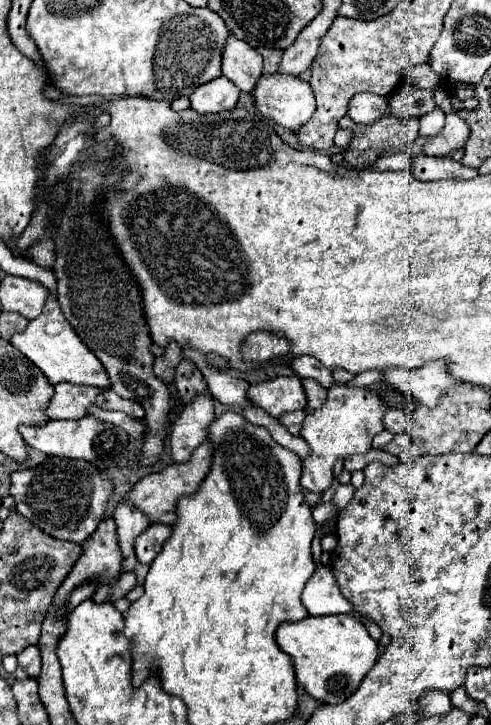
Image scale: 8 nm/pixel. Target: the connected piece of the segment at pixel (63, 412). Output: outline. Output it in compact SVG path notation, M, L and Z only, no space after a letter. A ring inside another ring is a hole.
M57 384L55 394L49 400L49 406L45 410L45 416L49 420L61 420L61 418L83 418L87 412L87 406L95 402L95 396L103 388L95 386L79 386L79 384Z

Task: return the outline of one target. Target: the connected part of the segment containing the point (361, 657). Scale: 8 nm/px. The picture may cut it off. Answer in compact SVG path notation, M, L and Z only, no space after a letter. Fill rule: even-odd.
M307 616L299 622L283 622L275 632L275 640L293 658L299 686L325 704L347 700L377 660L377 642L351 616Z

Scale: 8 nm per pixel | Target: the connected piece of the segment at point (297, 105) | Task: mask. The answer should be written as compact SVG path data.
M279 72L263 74L255 84L255 106L265 120L271 120L287 130L297 130L315 112L315 98L309 82L299 80L299 76L283 76Z

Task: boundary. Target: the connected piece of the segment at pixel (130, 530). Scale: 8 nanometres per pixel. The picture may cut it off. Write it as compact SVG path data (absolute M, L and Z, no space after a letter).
M127 502L117 504L113 518L117 522L119 546L123 552L123 572L127 572L127 570L133 570L137 564L137 558L133 552L135 538L141 532L145 532L151 522L147 520L147 516L143 516L143 512L139 512L139 508L131 508L131 504L127 504Z

